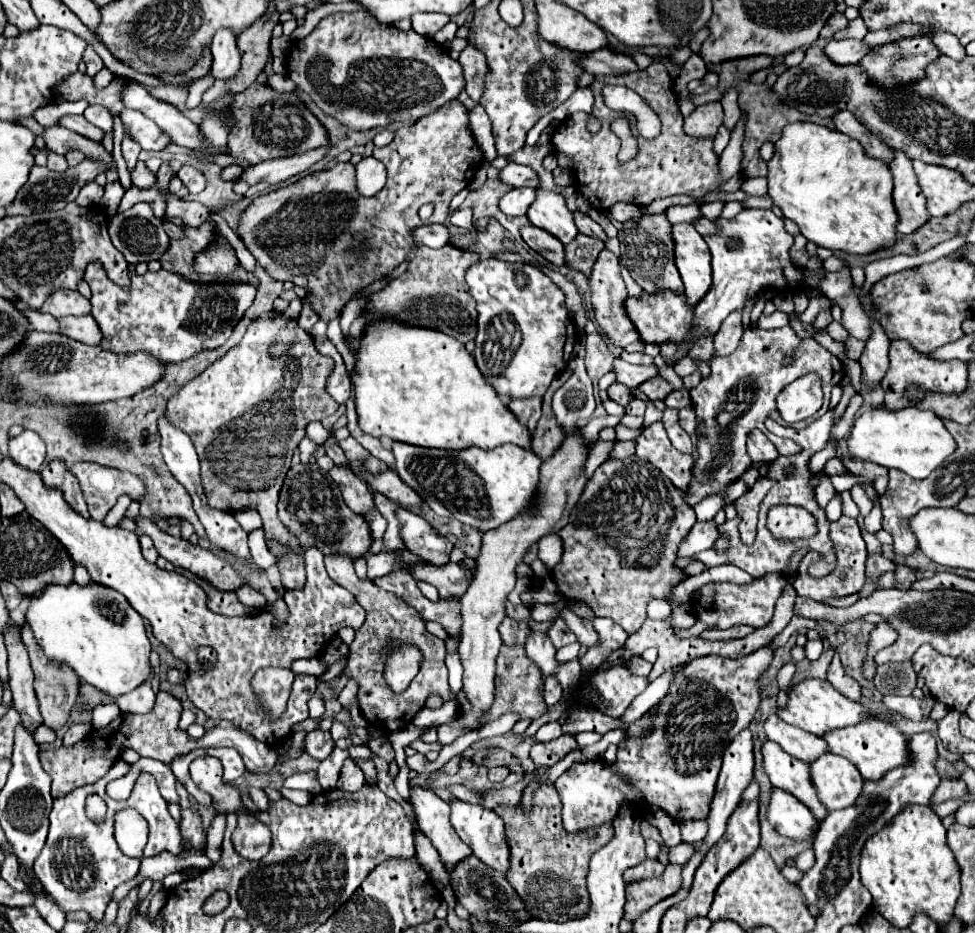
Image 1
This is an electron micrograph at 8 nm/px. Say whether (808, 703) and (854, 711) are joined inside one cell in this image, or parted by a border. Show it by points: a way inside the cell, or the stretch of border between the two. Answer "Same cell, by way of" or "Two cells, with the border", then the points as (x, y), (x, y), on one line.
Same cell, by way of (818, 708)

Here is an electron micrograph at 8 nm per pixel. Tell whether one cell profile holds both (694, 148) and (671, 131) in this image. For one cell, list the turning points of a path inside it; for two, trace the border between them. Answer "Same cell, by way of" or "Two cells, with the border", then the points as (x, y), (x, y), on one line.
Same cell, by way of (680, 141)

